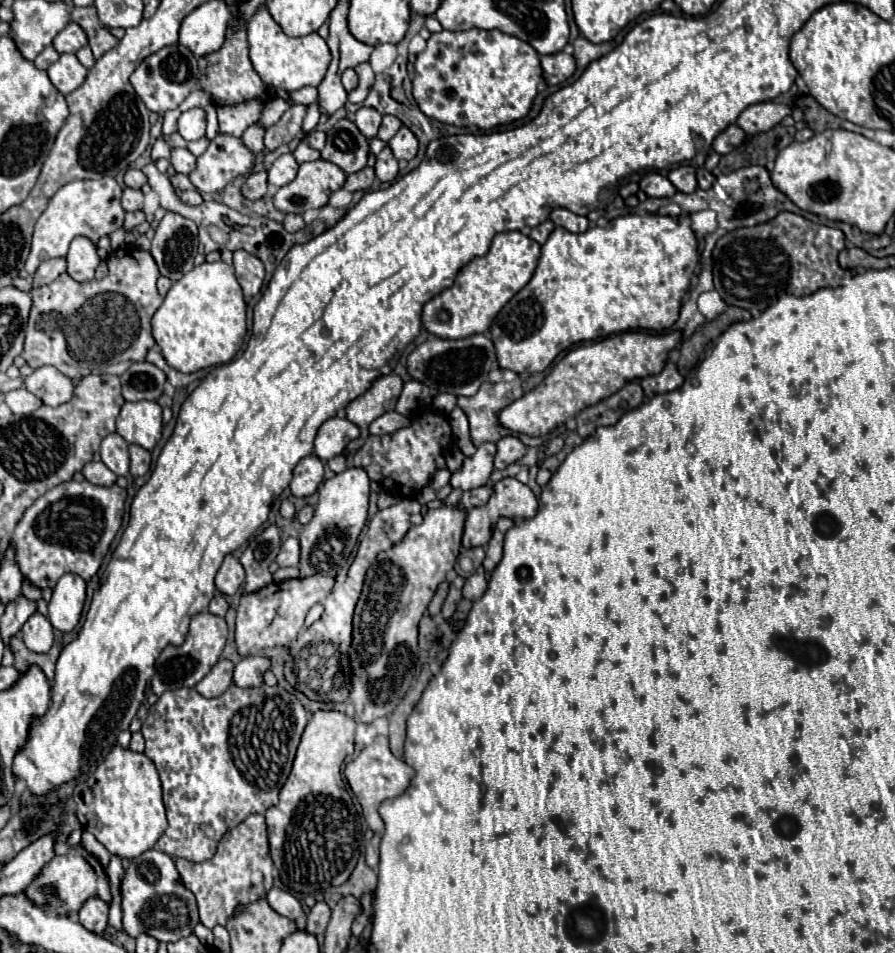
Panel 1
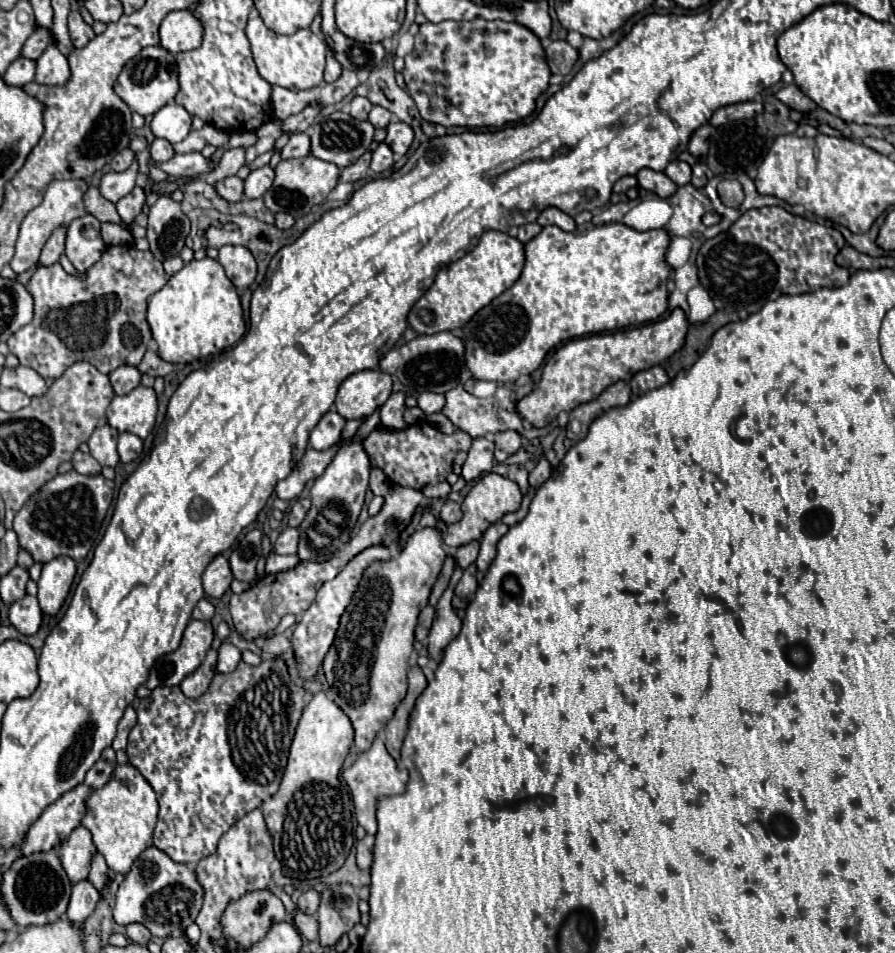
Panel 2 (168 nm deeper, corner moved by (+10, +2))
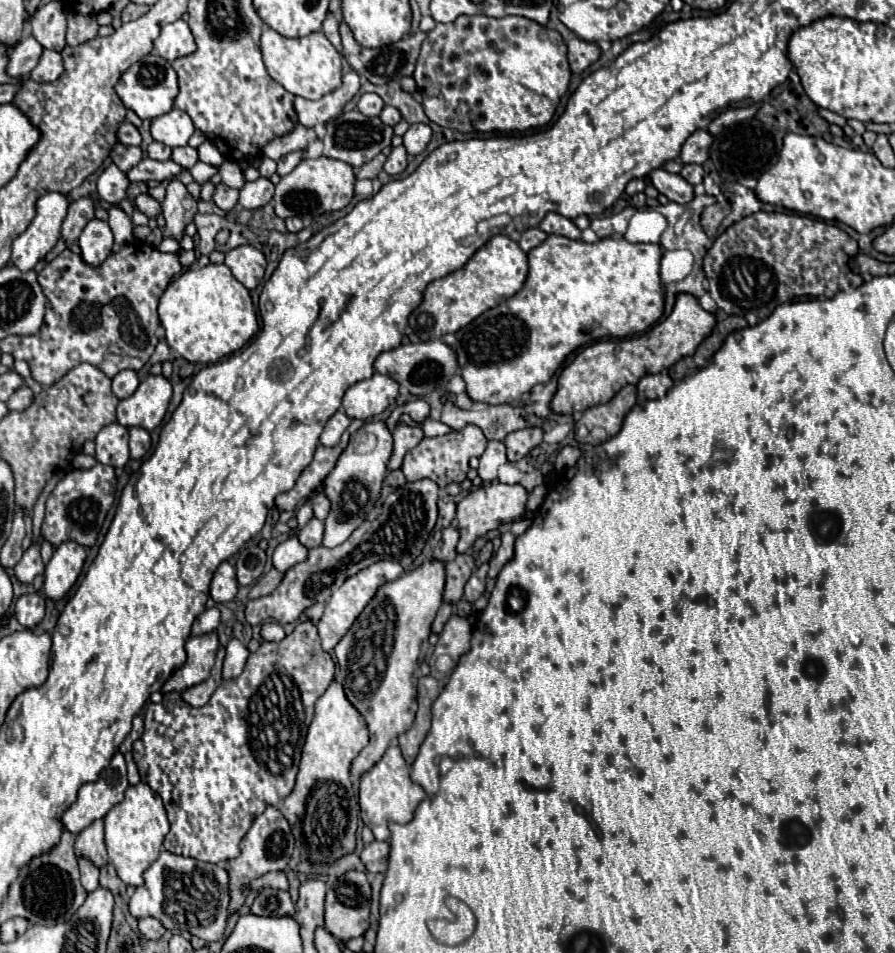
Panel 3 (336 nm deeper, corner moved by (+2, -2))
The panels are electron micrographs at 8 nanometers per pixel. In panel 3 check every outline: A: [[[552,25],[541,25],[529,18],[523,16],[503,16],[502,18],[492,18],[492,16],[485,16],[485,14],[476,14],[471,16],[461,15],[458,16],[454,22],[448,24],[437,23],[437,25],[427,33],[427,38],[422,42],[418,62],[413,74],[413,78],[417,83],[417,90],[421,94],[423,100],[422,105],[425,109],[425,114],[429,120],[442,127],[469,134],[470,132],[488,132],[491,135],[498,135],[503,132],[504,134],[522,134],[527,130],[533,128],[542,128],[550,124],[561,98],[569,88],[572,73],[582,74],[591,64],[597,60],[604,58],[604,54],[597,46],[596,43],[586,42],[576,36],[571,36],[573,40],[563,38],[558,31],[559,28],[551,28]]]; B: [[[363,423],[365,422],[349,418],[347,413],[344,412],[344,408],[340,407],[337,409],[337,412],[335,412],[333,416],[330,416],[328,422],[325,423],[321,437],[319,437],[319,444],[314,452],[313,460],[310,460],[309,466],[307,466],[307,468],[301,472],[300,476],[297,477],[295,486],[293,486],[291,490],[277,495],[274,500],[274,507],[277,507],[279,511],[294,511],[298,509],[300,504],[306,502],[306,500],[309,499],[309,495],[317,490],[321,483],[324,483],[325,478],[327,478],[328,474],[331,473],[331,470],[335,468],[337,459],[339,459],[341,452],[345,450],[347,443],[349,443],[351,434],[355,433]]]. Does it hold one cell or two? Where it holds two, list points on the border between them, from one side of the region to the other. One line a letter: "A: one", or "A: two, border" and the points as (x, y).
A: two, border (567, 40), (566, 55), (572, 72)
B: two, border (352, 419), (335, 444), (327, 446), (319, 443)

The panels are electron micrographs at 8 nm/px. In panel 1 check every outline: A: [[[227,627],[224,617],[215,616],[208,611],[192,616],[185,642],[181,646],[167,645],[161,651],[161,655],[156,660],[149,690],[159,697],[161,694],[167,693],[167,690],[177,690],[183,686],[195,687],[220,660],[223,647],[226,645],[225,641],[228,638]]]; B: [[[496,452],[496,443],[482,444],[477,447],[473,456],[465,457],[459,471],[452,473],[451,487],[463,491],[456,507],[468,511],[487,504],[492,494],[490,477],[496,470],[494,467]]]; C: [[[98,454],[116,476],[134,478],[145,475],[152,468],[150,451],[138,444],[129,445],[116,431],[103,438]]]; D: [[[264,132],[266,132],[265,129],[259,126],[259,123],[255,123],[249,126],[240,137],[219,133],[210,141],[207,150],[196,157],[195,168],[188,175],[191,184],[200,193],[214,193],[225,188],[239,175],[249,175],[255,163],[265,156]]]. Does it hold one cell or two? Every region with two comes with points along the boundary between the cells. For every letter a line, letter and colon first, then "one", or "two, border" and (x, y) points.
A: one
B: two, border (490, 484), (480, 485), (463, 491)
C: two, border (130, 445), (127, 448), (130, 475)
D: two, border (240, 137), (240, 141), (250, 151), (255, 162)

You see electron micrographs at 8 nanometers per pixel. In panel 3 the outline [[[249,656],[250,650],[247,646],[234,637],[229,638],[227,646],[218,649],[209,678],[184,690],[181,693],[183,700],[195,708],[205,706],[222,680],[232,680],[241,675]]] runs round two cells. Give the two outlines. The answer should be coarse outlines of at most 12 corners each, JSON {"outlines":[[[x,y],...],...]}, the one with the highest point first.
{"outlines":[[[229,638],[222,680],[241,675],[249,656],[247,646]],[[220,647],[209,678],[181,693],[200,708],[222,682],[225,648]]]}

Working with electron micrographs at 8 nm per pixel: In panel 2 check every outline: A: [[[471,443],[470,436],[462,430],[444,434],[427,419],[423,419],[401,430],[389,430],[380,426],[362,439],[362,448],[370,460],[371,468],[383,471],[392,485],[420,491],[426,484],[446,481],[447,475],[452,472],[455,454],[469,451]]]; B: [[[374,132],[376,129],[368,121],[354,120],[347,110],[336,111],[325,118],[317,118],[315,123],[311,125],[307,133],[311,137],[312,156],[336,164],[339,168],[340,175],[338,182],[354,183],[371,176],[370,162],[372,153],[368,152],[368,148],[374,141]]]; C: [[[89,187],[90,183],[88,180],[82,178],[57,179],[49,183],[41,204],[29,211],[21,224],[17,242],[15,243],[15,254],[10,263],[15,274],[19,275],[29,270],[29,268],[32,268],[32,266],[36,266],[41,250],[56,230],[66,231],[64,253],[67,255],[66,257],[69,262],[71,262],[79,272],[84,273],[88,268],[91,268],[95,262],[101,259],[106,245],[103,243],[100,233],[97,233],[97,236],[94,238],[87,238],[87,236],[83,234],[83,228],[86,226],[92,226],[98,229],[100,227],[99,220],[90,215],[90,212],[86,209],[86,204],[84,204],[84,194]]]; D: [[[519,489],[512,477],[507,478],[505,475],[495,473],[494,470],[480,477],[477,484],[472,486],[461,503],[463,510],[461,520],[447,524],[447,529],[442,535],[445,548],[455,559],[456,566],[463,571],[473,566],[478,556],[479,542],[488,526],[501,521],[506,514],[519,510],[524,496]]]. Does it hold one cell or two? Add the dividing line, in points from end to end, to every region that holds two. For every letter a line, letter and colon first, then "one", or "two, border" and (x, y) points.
A: one
B: two, border (367, 151), (353, 162), (340, 171)
C: two, border (89, 215), (77, 217), (65, 230)
D: two, border (478, 542), (474, 540), (449, 550)

